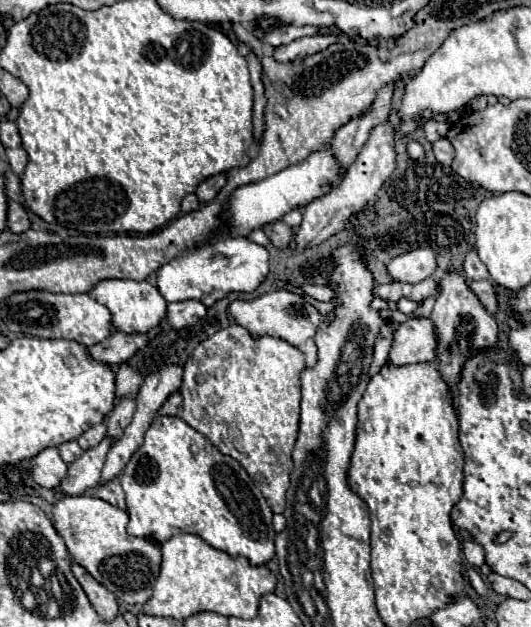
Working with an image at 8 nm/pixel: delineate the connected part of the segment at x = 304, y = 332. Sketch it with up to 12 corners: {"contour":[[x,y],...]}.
{"contour":[[291,291],[233,301],[229,313],[253,335],[299,347],[317,362],[319,313]]}

